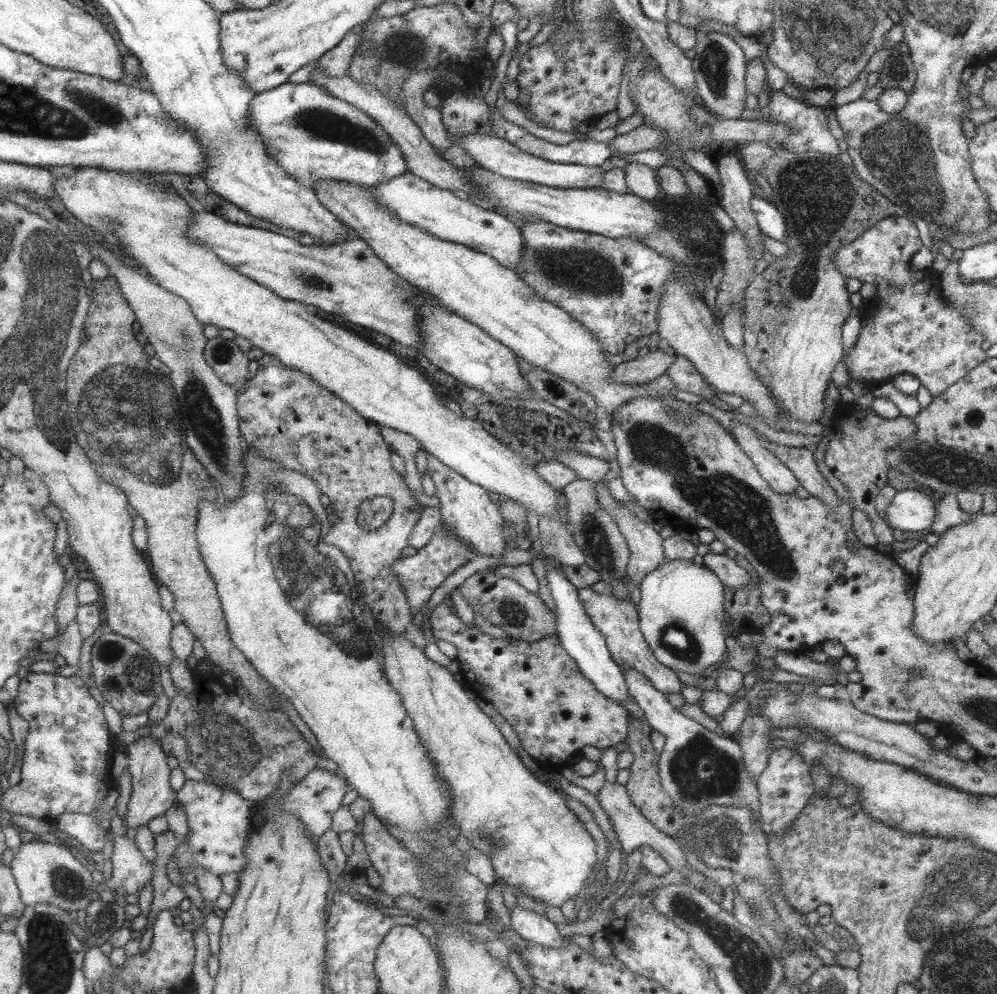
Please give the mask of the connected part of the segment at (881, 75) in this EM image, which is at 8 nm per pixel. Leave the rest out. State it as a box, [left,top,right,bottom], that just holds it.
[877,54,915,93]

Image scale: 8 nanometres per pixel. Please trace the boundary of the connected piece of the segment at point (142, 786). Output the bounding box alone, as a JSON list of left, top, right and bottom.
[124,735,176,833]

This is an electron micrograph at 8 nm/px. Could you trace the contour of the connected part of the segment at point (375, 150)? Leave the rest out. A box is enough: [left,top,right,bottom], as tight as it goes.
[249,82,409,189]

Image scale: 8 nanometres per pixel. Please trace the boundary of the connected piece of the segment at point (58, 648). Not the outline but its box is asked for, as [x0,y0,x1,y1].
[39,620,83,666]

